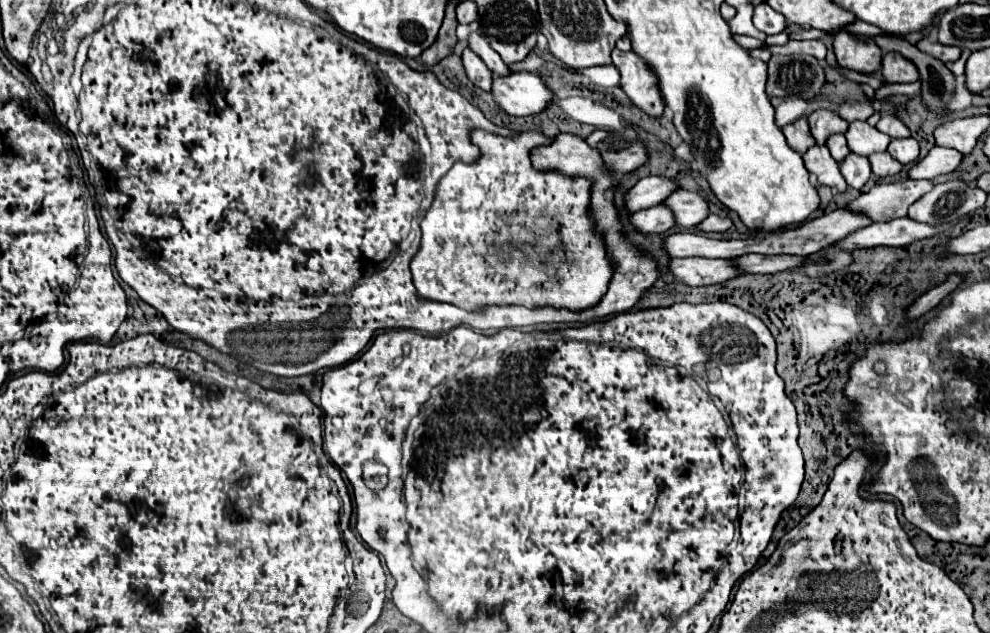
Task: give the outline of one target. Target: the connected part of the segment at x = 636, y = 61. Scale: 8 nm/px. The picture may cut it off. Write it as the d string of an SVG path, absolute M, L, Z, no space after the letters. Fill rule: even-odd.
M612 52L614 66L622 74L620 86L626 92L626 96L648 116L660 118L664 114L664 102L656 84L656 76L648 66L634 54L634 52Z

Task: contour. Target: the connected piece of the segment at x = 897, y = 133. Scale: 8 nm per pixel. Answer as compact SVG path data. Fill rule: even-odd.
M894 114L890 116L882 116L880 122L876 124L876 128L884 134L888 134L890 138L908 138L910 136L910 130L902 124L900 118L896 118Z

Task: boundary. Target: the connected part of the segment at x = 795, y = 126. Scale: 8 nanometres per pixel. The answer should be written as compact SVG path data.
M802 118L802 120L796 120L796 122L788 124L788 126L784 126L782 132L784 132L784 136L786 136L788 146L790 146L792 150L800 152L800 154L806 154L806 150L816 144L814 138L812 138L812 134L810 134L808 122L806 122L804 118Z

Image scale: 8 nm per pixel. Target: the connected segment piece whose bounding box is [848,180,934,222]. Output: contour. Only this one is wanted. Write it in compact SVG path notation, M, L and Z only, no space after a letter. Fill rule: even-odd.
M904 180L892 184L878 184L848 204L850 210L868 214L874 222L886 222L906 216L908 206L934 188L932 180Z

